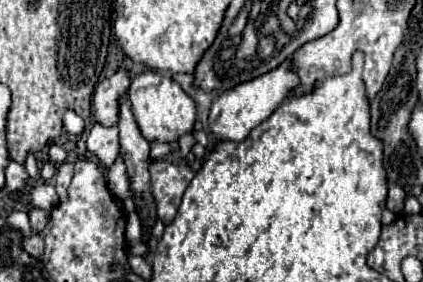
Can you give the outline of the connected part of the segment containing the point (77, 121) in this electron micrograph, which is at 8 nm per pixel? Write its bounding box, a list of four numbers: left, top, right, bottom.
[63,110,83,134]

